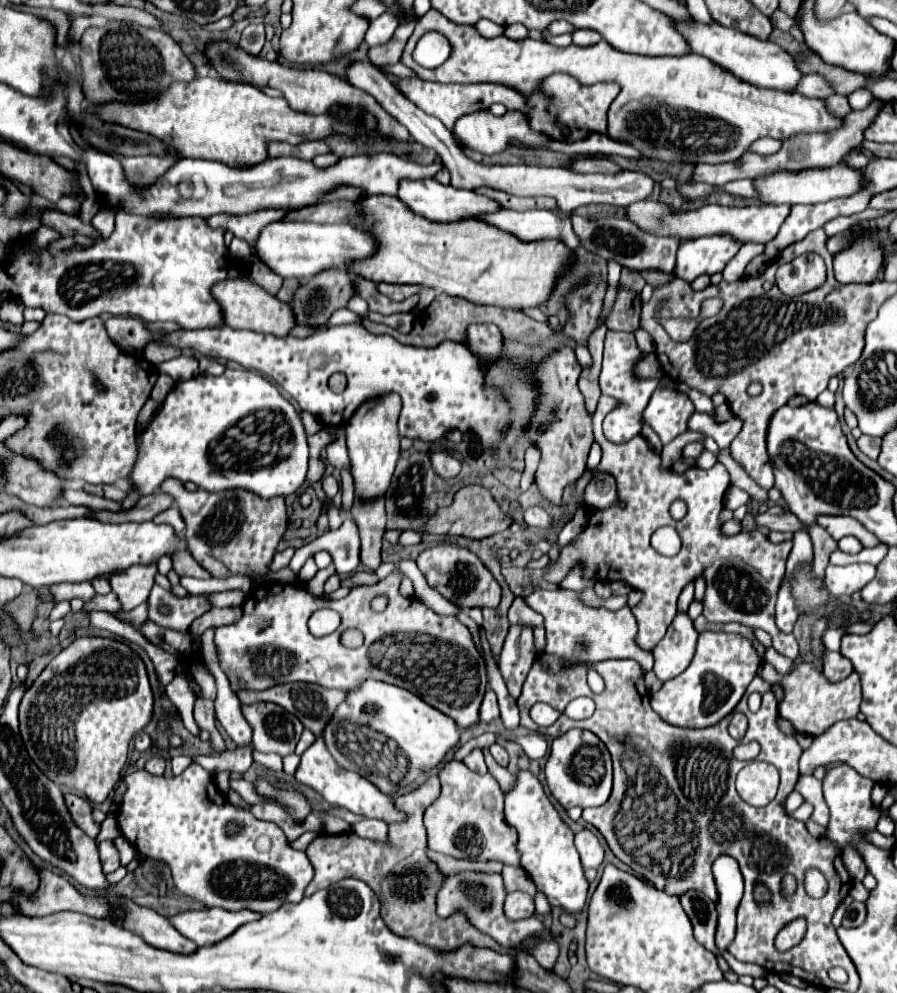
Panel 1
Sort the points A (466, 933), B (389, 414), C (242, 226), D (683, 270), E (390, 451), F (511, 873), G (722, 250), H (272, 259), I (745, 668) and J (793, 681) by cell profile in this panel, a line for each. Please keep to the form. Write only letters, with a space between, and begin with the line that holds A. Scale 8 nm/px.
A
B E
C
D G
F
H
I
J

